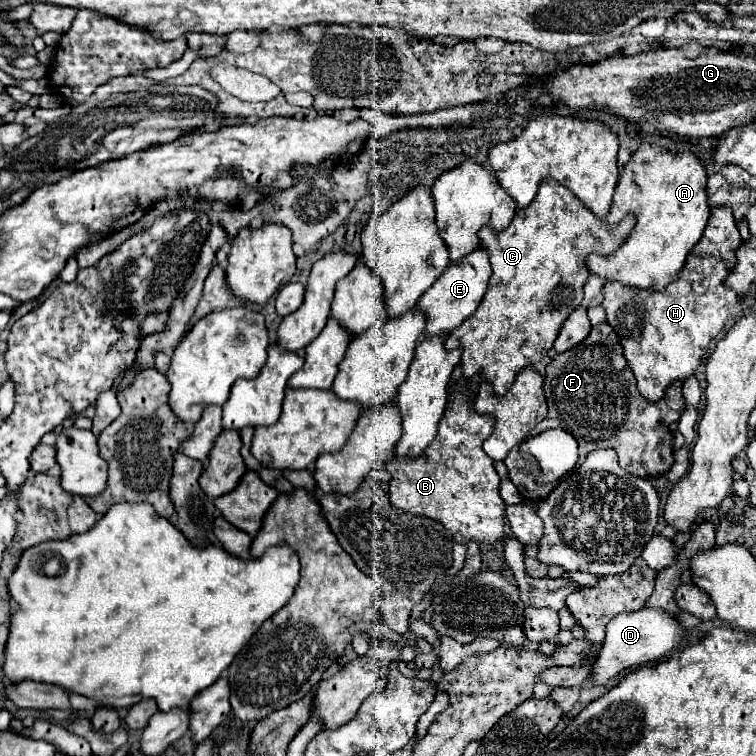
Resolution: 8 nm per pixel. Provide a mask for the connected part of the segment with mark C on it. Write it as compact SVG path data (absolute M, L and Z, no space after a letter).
M551 177L541 181L535 199L527 207L517 211L517 215L513 217L507 229L491 231L491 227L485 225L479 231L479 239L489 251L489 259L493 267L489 287L477 311L469 319L465 319L461 327L453 329L445 339L445 349L449 351L455 347L463 349L463 357L461 357L463 375L481 373L481 379L493 383L493 389L497 395L505 395L515 381L517 373L521 371L521 367L531 365L531 359L527 359L521 353L521 347L531 345L539 353L547 353L553 347L553 341L557 339L559 329L563 327L567 315L581 303L583 283L591 275L585 265L587 255L601 249L611 249L613 253L627 239L633 225L635 225L635 217L627 215L621 223L609 229L605 219L595 217L565 185L561 185Z

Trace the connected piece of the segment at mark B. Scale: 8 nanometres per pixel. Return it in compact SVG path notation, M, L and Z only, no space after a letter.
M459 377L449 385L449 403L439 421L437 437L419 457L391 459L385 469L391 473L389 497L395 509L437 519L447 527L455 541L495 545L503 539L505 501L499 495L499 475L483 451L483 441L493 433L493 417L479 415L473 407L475 383Z

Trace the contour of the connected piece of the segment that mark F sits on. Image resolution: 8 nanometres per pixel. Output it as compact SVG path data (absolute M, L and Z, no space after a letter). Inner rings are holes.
M599 323L597 327L591 329L591 333L577 345L571 347L569 351L557 353L551 363L545 369L545 381L543 381L543 391L547 399L547 417L531 431L531 435L539 435L547 429L563 429L569 431L577 443L579 443L579 459L583 461L589 451L595 449L615 449L619 463L629 463L625 469L631 475L637 477L657 477L665 475L671 465L673 465L673 435L669 431L669 423L677 421L681 417L681 411L685 409L685 399L681 393L681 383L673 381L669 389L665 391L665 397L659 399L657 403L649 403L643 399L637 391L637 381L623 357L623 347L619 343L617 333L609 323Z

